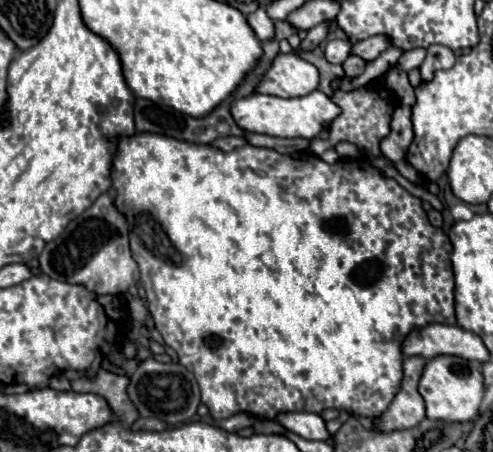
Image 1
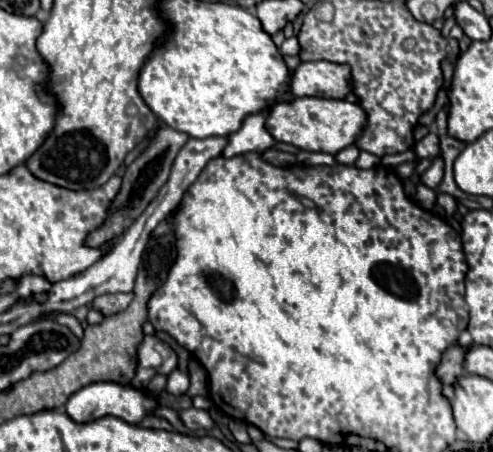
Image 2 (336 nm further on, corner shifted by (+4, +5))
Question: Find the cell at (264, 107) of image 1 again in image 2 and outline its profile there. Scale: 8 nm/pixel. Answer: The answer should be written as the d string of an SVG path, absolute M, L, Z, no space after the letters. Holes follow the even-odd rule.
M296 98L292 102L282 102L276 104L266 118L266 130L278 142L292 144L300 150L326 152L332 156L352 146L356 138L362 134L364 126L366 126L366 112L358 104L328 98Z

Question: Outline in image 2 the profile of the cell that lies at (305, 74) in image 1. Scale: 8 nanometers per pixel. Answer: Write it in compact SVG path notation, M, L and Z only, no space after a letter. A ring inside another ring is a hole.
M302 62L292 74L294 96L346 98L352 92L350 66L336 62Z

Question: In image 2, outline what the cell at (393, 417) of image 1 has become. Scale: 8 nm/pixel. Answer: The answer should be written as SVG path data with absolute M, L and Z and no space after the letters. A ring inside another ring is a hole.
M456 344L456 346L450 346L444 356L442 356L442 362L436 370L436 374L440 376L440 380L444 382L444 390L464 374L464 346L462 344Z

